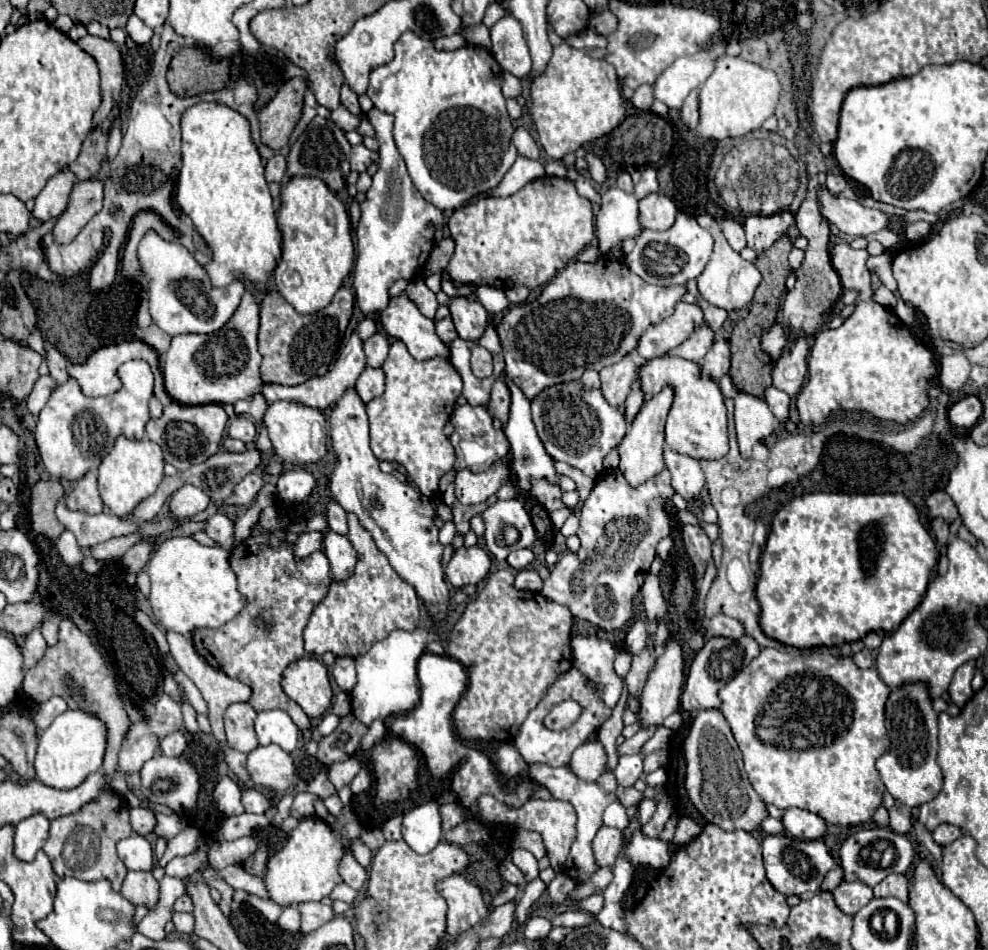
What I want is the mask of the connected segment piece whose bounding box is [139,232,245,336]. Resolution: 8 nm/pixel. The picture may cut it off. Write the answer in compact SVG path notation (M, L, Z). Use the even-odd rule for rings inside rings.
M155 232L145 234L145 238L139 244L139 262L141 262L141 270L143 274L149 278L149 296L151 296L151 318L153 322L167 334L177 336L177 334L187 334L187 332L195 332L195 334L211 334L217 332L235 312L235 308L241 302L241 296L245 292L243 282L233 282L227 288L213 288L203 266L195 262L195 258L191 256L191 252L187 248L183 248L181 244L175 242L165 242L161 240ZM177 278L189 278L189 280L197 280L197 282L189 282L189 280L181 280L179 284L173 286L173 282L177 282ZM211 306L211 314L207 318L199 316L205 314L205 310L209 310Z

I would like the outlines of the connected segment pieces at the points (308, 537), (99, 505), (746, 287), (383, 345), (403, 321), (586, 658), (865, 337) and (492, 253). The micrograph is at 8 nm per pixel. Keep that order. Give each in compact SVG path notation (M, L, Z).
M303 532L295 544L295 558L305 558L315 550L321 550L323 534L321 532Z
M91 470L75 482L75 488L67 494L65 506L69 510L79 510L87 514L101 514L103 511L103 502L99 492L97 492L97 470Z
M707 213L697 216L697 222L707 228L711 232L711 236L715 238L715 250L713 250L713 256L709 260L709 264L705 266L705 270L701 272L701 276L697 278L697 286L699 286L699 294L713 306L719 306L719 308L725 308L727 312L729 310L743 310L751 304L753 296L755 296L755 290L761 282L761 272L755 268L753 262L747 262L743 260L737 252L731 250L729 242L725 240L717 220L713 216L709 216Z
M381 330L381 332L375 332L369 340L365 340L365 356L367 356L367 366L381 366L385 362L389 354L389 338L387 334Z
M405 294L389 300L389 306L381 312L381 324L383 330L401 340L417 360L449 356L447 344L435 334L435 320L425 318Z
M573 636L571 638L571 650L573 650L573 666L577 670L581 670L591 682L601 684L603 686L603 702L609 708L615 708L625 680L621 676L617 676L613 662L615 656L621 648L617 648L615 644L607 642L607 640L599 640L595 636Z
M841 242L841 244L835 244L835 248L831 252L831 260L833 260L833 268L841 276L843 288L847 288L847 290L851 288L851 290L859 292L857 300L855 300L857 308L843 322L843 326L839 326L835 330L825 328L823 332L817 334L815 344L809 354L807 382L801 388L801 392L797 394L797 410L799 410L801 420L805 424L823 424L833 410L865 410L879 420L891 420L891 422L899 422L899 424L915 420L917 416L923 414L925 406L929 404L925 390L931 386L933 378L937 376L935 354L927 346L919 344L913 338L913 334L909 332L909 328L889 308L871 300L873 290L871 290L869 270L865 266L867 250L855 250L847 242Z
M555 176L533 180L507 198L483 196L465 204L453 212L447 226L455 240L455 254L445 268L451 280L503 290L517 284L537 290L595 240L591 202L577 194L571 180Z

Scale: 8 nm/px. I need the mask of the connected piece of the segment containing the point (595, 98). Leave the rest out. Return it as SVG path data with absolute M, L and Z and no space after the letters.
M565 40L553 46L547 68L531 78L531 102L539 142L553 160L563 160L565 154L613 132L625 120L625 100L613 66L593 58L591 48L573 48Z

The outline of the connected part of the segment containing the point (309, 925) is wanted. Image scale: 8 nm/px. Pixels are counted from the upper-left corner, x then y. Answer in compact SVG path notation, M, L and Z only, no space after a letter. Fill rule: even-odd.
M303 902L303 904L297 904L297 910L301 914L301 930L303 932L313 932L323 922L327 922L335 916L333 908L323 902Z

